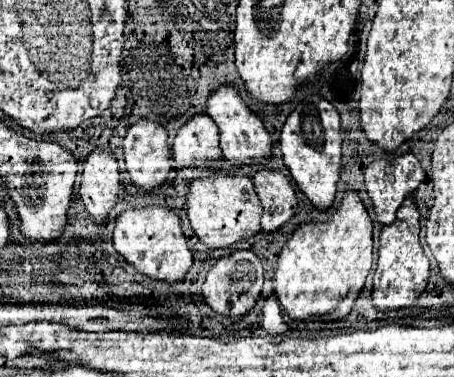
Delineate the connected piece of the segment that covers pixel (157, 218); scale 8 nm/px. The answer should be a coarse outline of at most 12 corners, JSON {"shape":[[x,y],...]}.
{"shape":[[116,217],[114,247],[138,273],[178,283],[192,267],[180,217]]}

